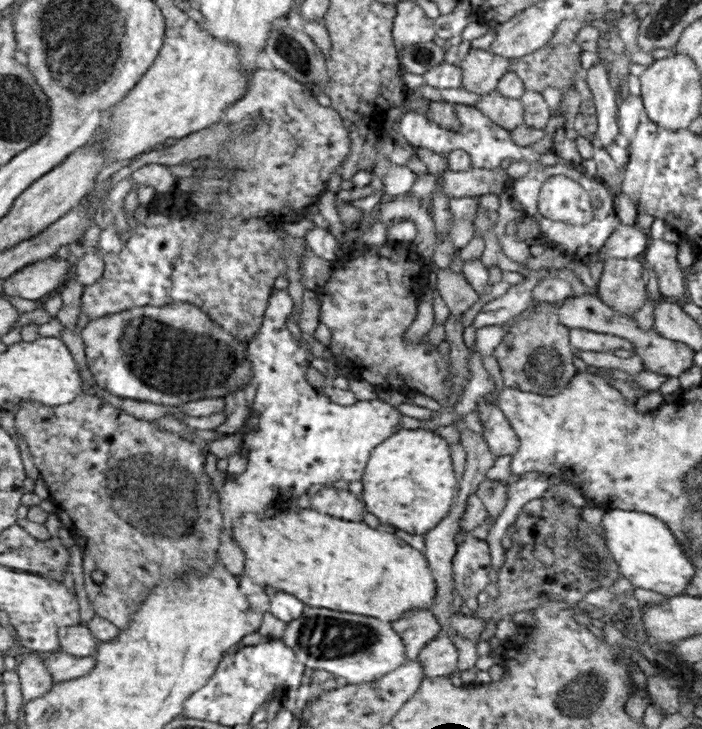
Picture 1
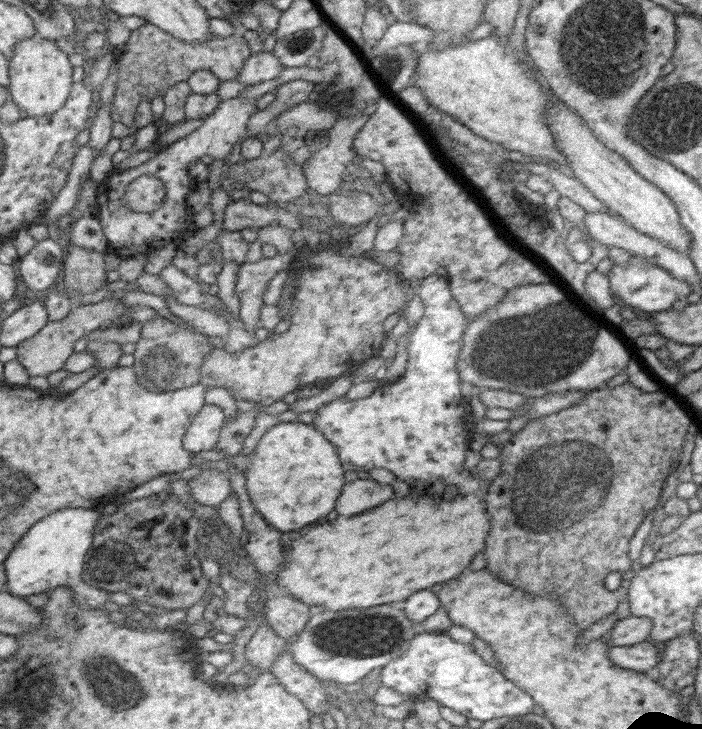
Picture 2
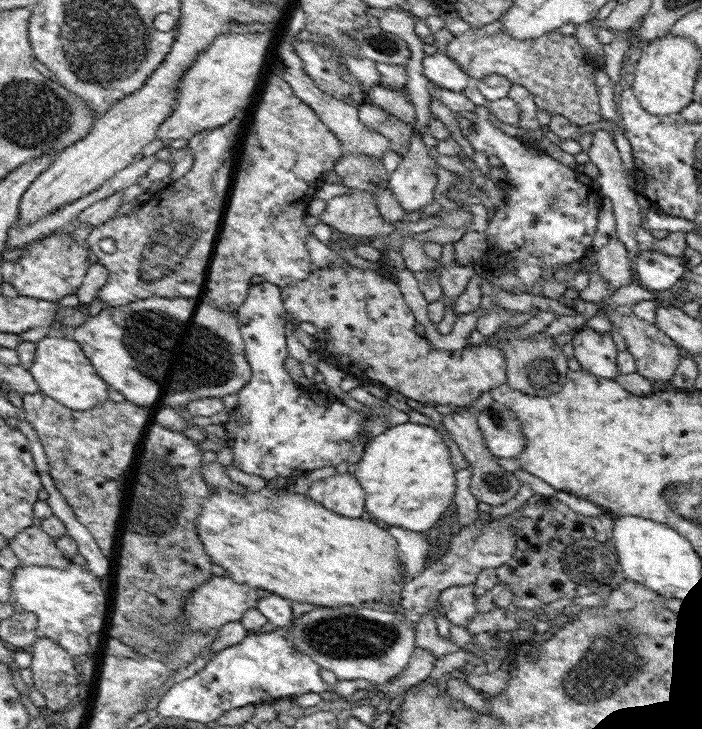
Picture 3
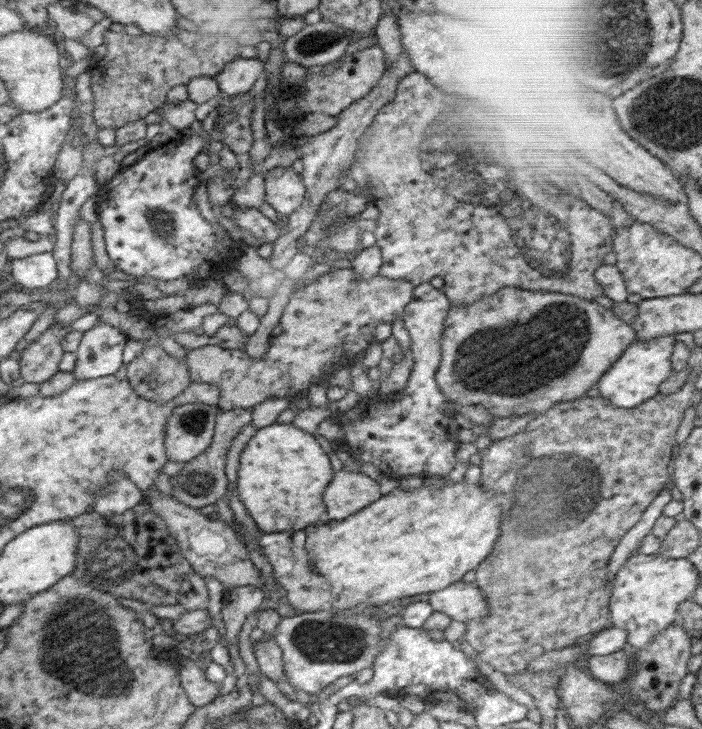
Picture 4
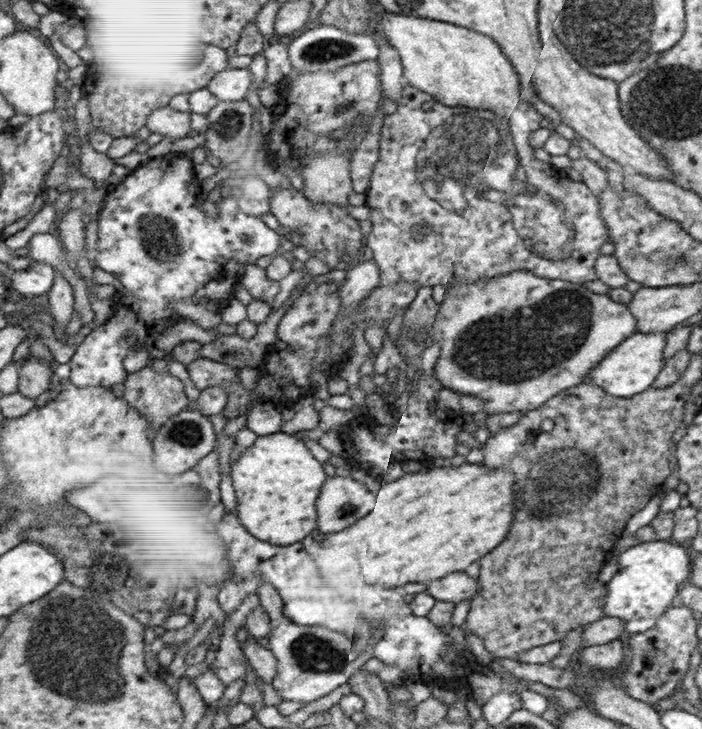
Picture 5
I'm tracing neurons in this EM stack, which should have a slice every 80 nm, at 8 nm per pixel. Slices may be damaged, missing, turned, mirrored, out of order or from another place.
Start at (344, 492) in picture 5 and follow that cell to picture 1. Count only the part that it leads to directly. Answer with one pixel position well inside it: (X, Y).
(342, 504)

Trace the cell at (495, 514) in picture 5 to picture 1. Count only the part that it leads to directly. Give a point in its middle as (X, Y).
(343, 566)

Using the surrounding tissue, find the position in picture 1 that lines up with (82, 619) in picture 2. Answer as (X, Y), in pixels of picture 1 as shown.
(621, 621)

